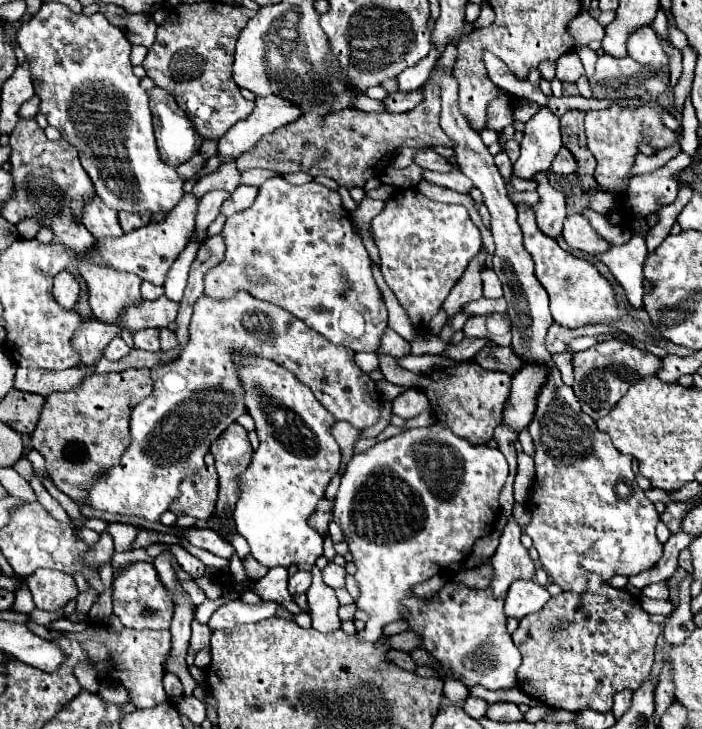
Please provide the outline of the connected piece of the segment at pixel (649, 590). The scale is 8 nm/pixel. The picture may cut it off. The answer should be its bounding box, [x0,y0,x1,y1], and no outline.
[642,582,668,600]

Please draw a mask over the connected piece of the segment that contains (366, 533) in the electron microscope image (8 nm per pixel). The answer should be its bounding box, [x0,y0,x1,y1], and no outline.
[334,422,508,642]

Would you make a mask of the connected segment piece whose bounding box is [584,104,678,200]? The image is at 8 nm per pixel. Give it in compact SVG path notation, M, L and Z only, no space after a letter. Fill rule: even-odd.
M648 104L638 110L612 106L612 108L600 110L600 112L588 112L584 126L586 126L586 136L588 136L588 148L598 162L596 182L604 188L618 188L618 192L612 190L610 194L620 200L624 196L624 190L628 188L628 172L634 166L634 156L638 154L638 150L636 150L638 142L644 142L644 132L650 134L652 140L648 144L654 150L670 146L672 142L678 140L678 136L660 122L660 108L652 108Z

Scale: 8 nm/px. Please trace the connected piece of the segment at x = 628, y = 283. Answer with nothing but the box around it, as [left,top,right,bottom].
[596,232,648,310]

